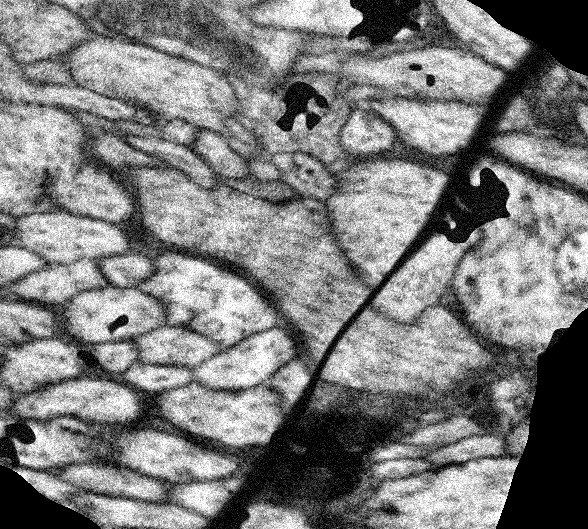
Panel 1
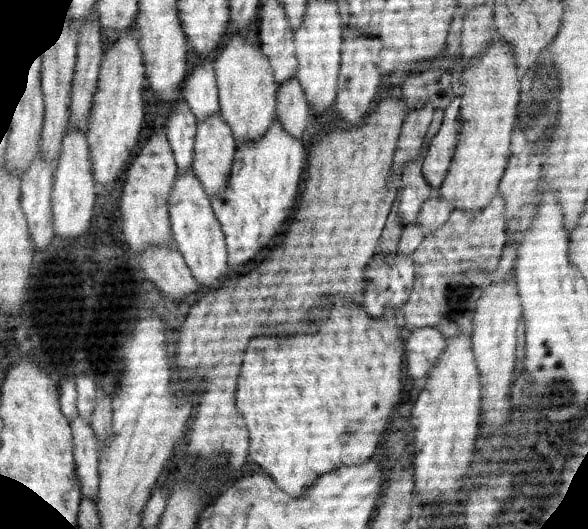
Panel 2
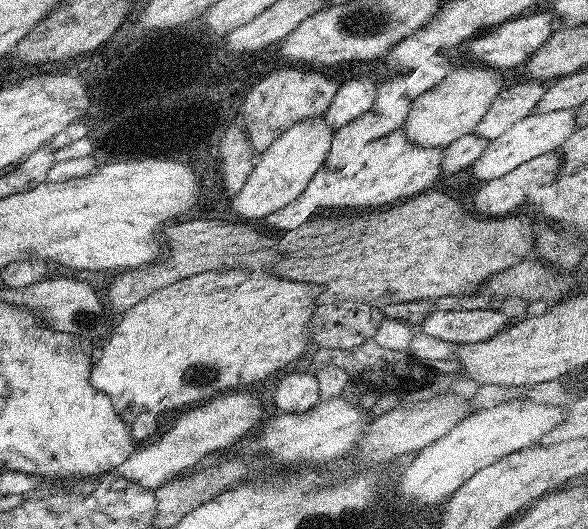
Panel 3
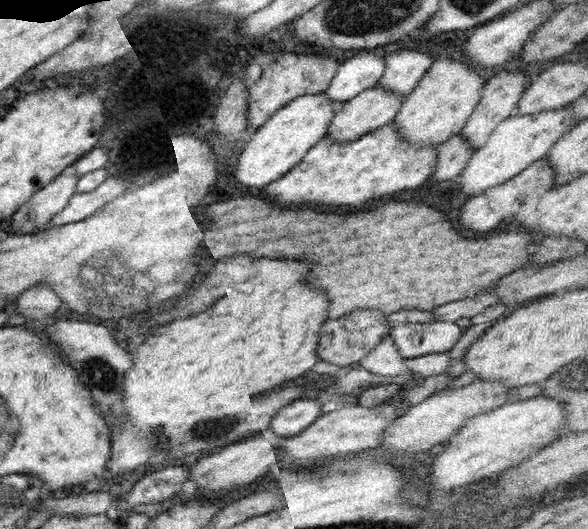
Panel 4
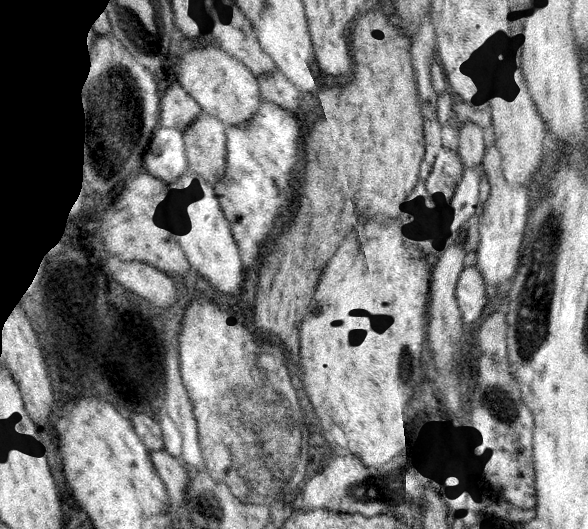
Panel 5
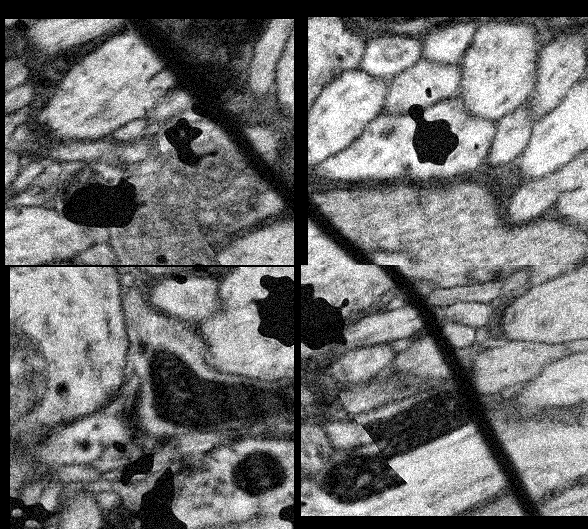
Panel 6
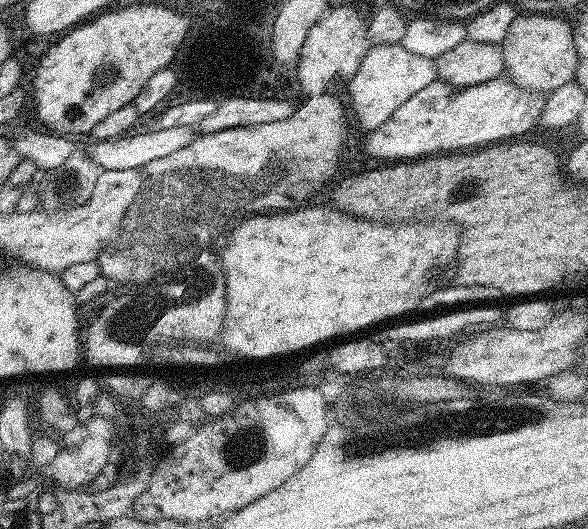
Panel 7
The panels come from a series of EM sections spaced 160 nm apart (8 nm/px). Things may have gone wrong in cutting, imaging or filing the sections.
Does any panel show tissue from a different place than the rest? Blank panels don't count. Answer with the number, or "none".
none

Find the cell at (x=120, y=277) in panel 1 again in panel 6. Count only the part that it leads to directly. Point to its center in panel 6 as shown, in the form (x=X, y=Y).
(x=513, y=133)

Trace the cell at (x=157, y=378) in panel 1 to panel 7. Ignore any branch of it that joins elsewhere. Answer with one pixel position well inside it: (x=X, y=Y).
(x=427, y=36)

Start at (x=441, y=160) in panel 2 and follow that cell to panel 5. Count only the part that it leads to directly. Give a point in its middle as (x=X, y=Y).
(x=441, y=184)

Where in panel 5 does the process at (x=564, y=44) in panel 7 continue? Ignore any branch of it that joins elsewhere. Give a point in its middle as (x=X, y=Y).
(x=226, y=90)

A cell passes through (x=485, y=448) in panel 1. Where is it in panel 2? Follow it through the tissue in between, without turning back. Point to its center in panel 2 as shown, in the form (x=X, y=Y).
(x=86, y=448)

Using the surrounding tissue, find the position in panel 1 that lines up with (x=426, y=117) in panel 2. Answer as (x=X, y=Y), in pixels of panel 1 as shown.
(x=109, y=127)

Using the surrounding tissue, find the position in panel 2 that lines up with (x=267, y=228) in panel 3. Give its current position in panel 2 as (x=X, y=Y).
(x=235, y=245)

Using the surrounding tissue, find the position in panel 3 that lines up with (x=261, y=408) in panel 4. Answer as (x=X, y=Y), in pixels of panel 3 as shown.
(x=278, y=378)

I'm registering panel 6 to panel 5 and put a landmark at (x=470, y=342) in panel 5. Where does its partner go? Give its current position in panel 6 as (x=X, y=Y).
(x=308, y=420)

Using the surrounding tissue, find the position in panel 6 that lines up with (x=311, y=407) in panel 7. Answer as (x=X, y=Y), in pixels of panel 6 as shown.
(x=332, y=438)

